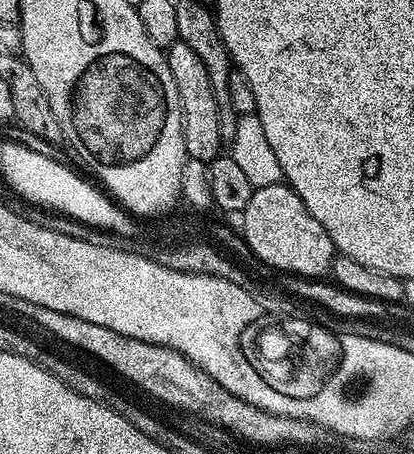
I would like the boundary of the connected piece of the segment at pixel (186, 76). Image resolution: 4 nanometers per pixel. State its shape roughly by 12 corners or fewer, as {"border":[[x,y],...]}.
{"border":[[178,40],[166,50],[189,158],[221,156],[216,86]]}

